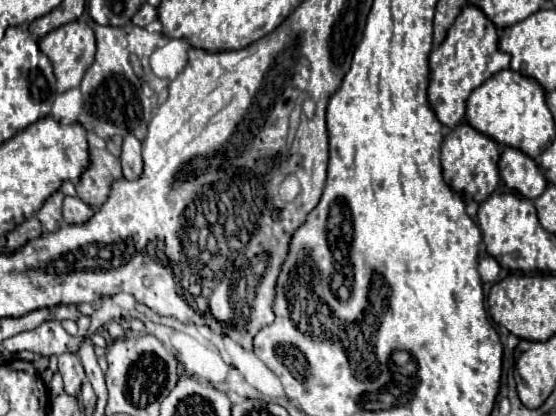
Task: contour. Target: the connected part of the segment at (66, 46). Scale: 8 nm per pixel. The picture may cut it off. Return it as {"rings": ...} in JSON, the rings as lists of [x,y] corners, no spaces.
{"rings":[[[72,21],[68,25],[62,25],[58,29],[54,29],[52,33],[44,35],[38,41],[40,49],[48,55],[48,59],[52,63],[56,81],[58,81],[58,93],[64,93],[68,89],[74,89],[80,85],[84,73],[88,71],[88,67],[94,61],[94,53],[96,53],[96,41],[94,41],[94,31],[80,21]]]}

